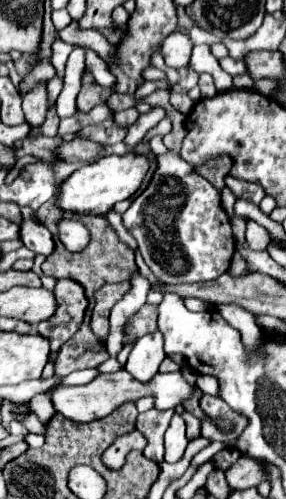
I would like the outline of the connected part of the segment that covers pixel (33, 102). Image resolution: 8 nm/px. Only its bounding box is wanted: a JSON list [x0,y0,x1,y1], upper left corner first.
[22,83,48,126]

